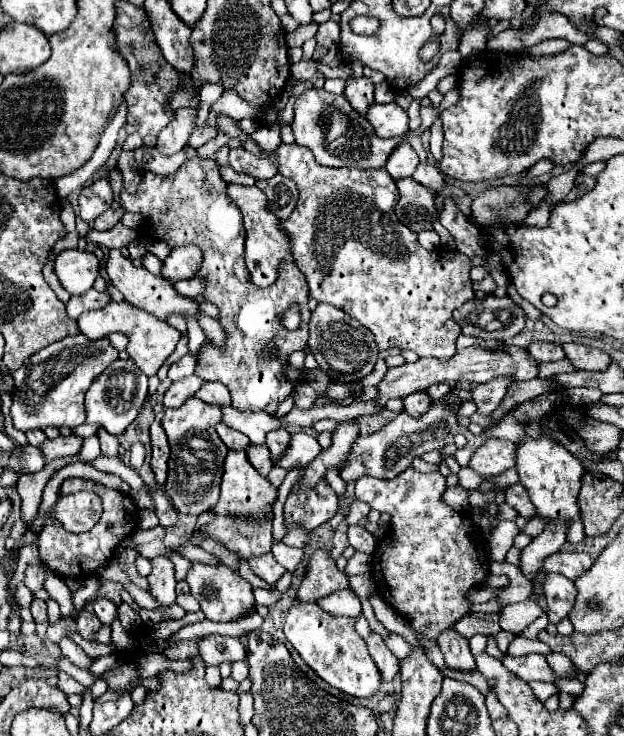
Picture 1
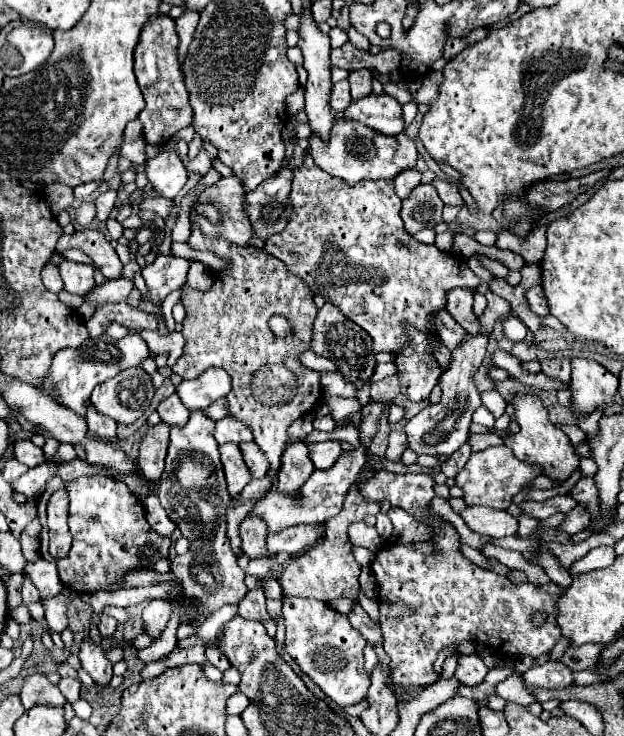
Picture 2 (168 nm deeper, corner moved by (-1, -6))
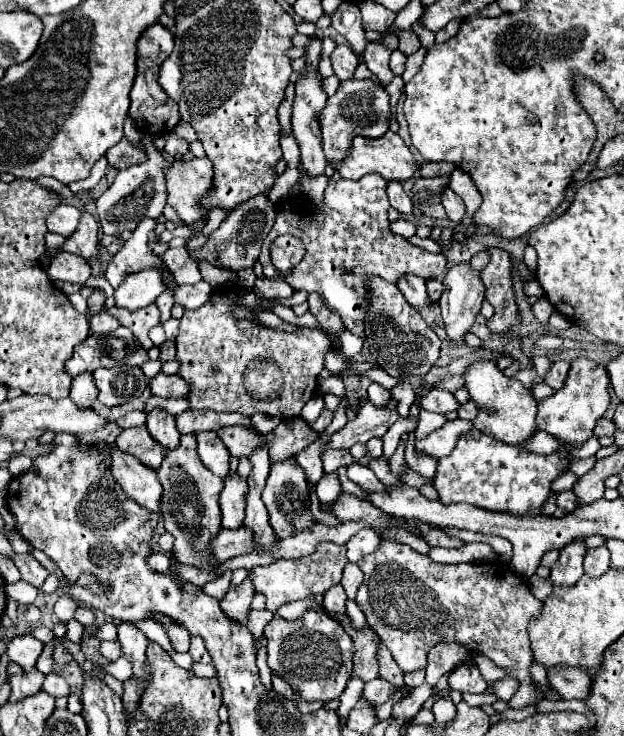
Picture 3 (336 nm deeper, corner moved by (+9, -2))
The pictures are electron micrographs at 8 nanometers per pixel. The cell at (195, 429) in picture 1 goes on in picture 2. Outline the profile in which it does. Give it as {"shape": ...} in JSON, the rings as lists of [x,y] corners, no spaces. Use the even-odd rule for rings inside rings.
{"shape":[[[193,411],[185,427],[171,427],[165,471],[157,483],[157,497],[167,511],[167,517],[179,527],[181,535],[191,541],[189,551],[171,561],[171,571],[183,581],[185,593],[191,593],[203,619],[225,603],[239,603],[247,593],[243,581],[245,573],[239,569],[227,537],[225,513],[231,497],[227,493],[213,429],[213,421],[201,411]]]}

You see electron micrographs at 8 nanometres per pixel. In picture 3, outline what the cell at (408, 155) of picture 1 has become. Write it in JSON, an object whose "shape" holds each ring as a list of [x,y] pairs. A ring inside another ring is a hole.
{"shape":[[[389,181],[387,195],[389,195],[391,207],[395,207],[403,217],[409,217],[411,215],[411,209],[413,209],[411,199],[407,197],[407,193],[405,193],[405,189],[403,189],[403,185],[399,181]]]}

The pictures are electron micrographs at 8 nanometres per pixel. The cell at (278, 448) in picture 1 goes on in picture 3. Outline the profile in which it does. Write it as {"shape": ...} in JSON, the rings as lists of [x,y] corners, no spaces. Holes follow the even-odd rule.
{"shape":[[[285,459],[277,461],[271,465],[271,473],[267,479],[267,485],[263,489],[263,503],[269,511],[269,523],[277,535],[277,539],[289,537],[297,529],[307,529],[313,525],[313,515],[311,515],[311,501],[309,501],[309,491],[307,491],[307,481],[303,469],[297,465],[297,459]]]}

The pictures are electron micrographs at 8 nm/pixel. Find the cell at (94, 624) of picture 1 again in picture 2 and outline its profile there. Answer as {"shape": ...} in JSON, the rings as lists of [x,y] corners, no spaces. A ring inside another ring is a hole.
{"shape":[[[91,639],[83,641],[79,659],[81,659],[83,669],[93,677],[95,685],[99,685],[101,689],[103,687],[109,687],[109,681],[113,677],[113,671],[111,671],[111,663],[105,659],[103,647],[95,645]]]}

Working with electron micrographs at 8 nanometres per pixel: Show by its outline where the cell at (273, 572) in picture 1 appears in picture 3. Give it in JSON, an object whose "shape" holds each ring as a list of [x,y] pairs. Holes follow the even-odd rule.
{"shape":[[[237,473],[225,477],[225,487],[221,491],[221,511],[223,511],[223,527],[225,529],[241,529],[245,519],[245,497],[247,497],[247,481]]]}

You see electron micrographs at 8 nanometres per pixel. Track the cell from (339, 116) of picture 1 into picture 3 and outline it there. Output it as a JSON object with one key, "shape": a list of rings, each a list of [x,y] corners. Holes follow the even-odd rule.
{"shape":[[[387,131],[383,137],[379,139],[367,139],[367,137],[353,137],[353,147],[349,151],[349,155],[337,163],[337,173],[345,179],[361,179],[367,173],[377,173],[387,181],[407,181],[417,169],[417,163],[411,155],[411,151],[407,149],[407,145],[403,143],[403,139],[393,133]]]}

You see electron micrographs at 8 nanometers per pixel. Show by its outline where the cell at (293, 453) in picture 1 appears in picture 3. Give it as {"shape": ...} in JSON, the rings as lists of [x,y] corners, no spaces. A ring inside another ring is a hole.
{"shape":[[[391,401],[387,409],[375,407],[373,403],[365,403],[357,417],[349,421],[341,431],[333,433],[321,449],[351,449],[355,443],[367,443],[371,437],[383,437],[387,429],[397,421],[395,407],[395,401]]]}

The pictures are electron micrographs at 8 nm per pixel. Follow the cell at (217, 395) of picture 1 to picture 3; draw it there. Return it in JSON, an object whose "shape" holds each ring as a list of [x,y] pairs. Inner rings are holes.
{"shape":[[[159,373],[157,377],[151,379],[151,393],[157,395],[157,397],[183,399],[183,397],[189,397],[189,391],[191,391],[191,385],[179,375],[163,375],[163,373]]]}

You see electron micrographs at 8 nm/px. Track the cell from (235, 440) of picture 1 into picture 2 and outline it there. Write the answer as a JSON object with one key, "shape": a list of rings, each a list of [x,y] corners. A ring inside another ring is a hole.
{"shape":[[[229,415],[215,421],[215,439],[217,443],[227,443],[227,441],[241,443],[241,441],[253,441],[253,433],[251,429],[247,429],[247,425]]]}

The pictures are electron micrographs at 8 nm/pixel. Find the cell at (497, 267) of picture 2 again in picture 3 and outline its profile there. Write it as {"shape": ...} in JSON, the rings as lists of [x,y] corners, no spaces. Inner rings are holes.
{"shape":[[[491,247],[489,265],[481,273],[481,283],[485,285],[485,301],[495,309],[495,315],[487,321],[489,329],[495,333],[507,331],[507,327],[517,323],[517,305],[511,281],[509,255],[503,249]]]}

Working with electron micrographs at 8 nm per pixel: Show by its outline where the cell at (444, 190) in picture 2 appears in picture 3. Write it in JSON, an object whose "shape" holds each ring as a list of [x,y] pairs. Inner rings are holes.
{"shape":[[[447,187],[447,189],[443,191],[443,195],[441,195],[441,203],[443,203],[445,211],[447,211],[447,217],[449,217],[453,223],[459,223],[459,221],[463,219],[463,215],[465,215],[463,199],[461,199],[457,193],[453,193],[449,187]]]}

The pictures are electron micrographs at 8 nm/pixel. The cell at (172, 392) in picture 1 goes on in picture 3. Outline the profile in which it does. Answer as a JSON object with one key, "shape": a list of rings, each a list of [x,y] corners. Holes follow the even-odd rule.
{"shape":[[[153,409],[147,413],[147,429],[155,441],[159,441],[165,449],[173,449],[179,445],[179,431],[175,425],[175,417],[165,409]]]}

